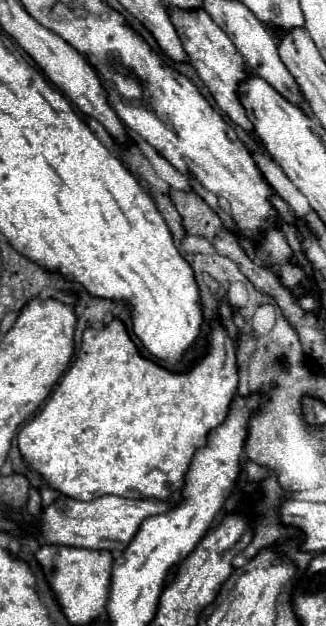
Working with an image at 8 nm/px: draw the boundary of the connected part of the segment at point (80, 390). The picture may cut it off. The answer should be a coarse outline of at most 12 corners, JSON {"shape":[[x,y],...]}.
{"shape":[[212,322],[186,374],[124,324],[82,348],[18,448],[50,488],[164,500],[236,396]]}

